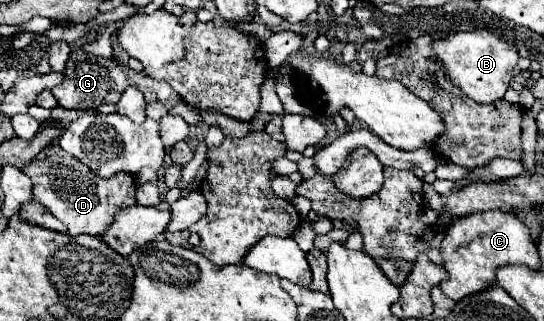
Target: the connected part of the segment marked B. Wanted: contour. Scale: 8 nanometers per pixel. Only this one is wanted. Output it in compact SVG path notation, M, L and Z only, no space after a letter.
M487 30L455 32L449 34L447 38L433 40L433 52L437 62L445 68L447 80L453 86L459 86L459 90L463 90L463 94L467 94L469 98L483 104L495 102L505 96L513 78L513 68L517 66L517 58L519 58L519 56L511 56L515 54L513 44Z

